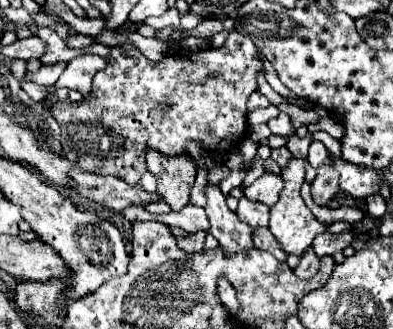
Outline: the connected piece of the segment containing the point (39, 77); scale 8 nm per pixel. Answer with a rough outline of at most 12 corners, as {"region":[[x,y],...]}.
{"region":[[43,64],[37,72],[25,72],[23,80],[55,84],[65,64]]}

